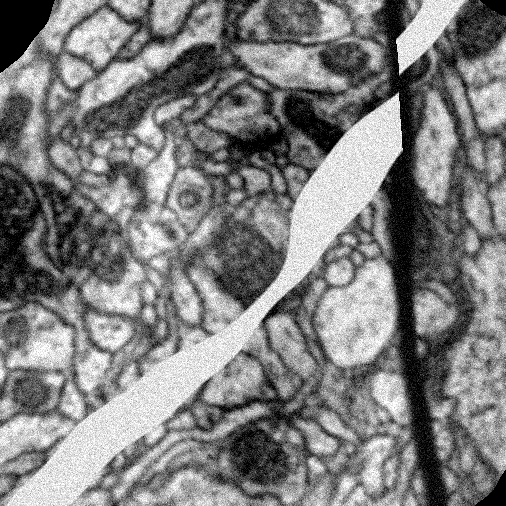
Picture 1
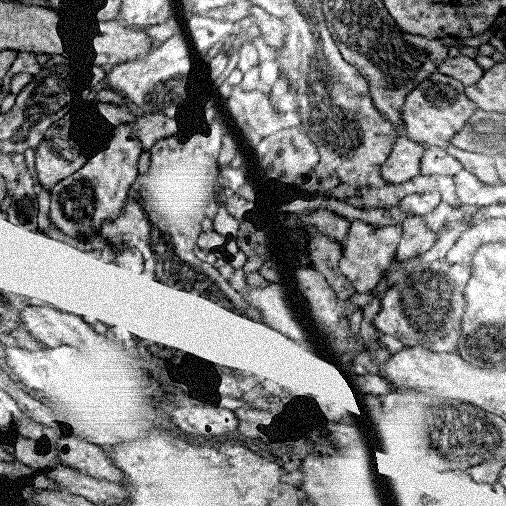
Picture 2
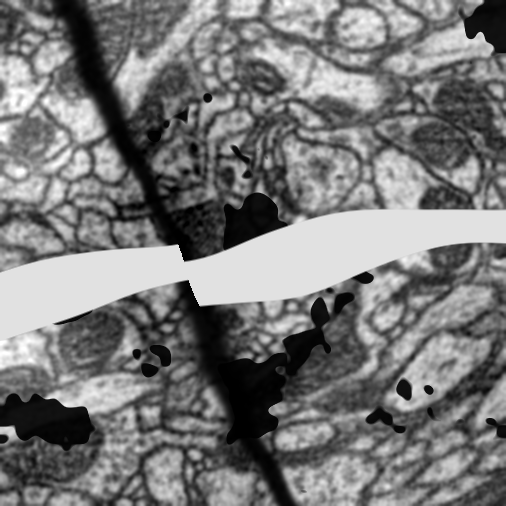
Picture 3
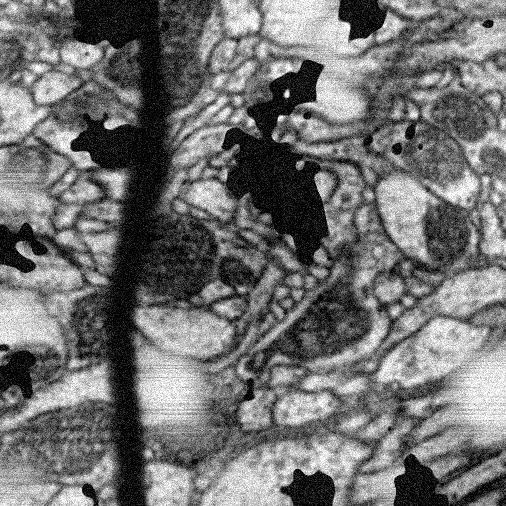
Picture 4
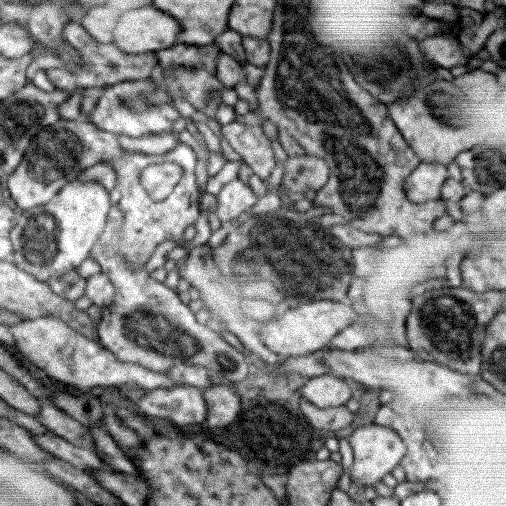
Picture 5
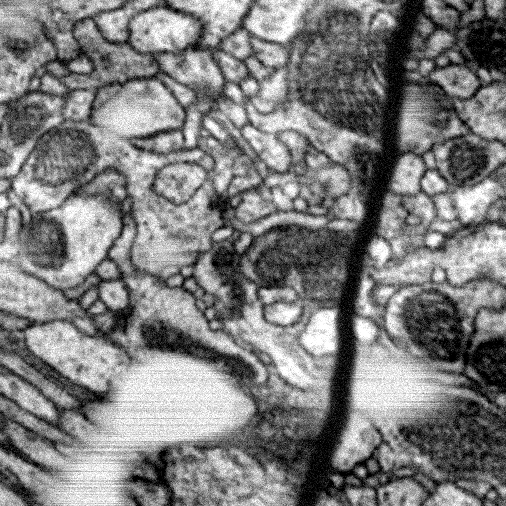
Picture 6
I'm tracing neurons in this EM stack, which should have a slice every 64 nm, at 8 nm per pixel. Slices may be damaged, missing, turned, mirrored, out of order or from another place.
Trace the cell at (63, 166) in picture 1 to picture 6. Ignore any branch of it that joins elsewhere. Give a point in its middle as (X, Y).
(272, 56)

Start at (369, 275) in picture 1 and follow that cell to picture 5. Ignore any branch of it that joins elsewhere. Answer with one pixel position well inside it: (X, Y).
(307, 328)

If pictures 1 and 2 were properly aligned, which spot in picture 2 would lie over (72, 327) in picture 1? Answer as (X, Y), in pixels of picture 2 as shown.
(412, 134)

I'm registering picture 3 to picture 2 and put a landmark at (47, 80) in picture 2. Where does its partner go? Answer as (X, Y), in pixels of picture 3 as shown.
(466, 88)

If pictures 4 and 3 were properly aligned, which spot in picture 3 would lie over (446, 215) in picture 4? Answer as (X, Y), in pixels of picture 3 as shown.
(448, 200)

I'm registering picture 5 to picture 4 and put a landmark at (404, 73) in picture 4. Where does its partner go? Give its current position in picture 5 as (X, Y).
(79, 72)

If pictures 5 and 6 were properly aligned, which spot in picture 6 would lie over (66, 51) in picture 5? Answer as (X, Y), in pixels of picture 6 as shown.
(75, 53)

